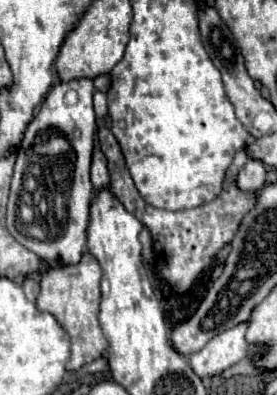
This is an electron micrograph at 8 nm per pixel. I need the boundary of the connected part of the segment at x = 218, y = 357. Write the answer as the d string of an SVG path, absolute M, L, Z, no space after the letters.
M246 323L236 325L210 339L202 351L190 357L190 367L194 369L194 373L198 373L198 377L202 379L218 377L228 367L254 353L258 347L250 347L244 341L244 333L246 333Z

